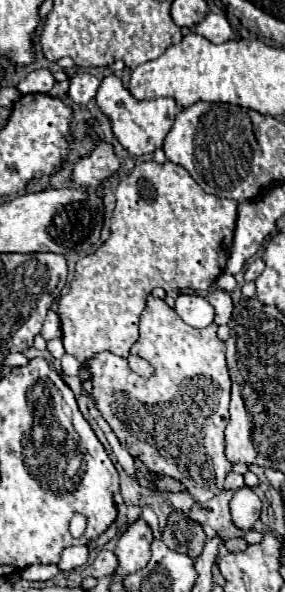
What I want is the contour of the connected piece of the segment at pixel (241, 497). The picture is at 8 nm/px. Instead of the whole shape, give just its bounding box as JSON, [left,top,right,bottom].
[229,486,261,530]

